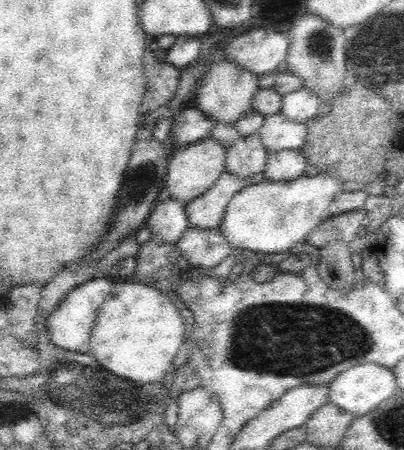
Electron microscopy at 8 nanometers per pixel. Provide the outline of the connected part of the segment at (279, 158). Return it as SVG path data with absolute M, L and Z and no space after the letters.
M301 149L279 150L278 153L269 153L264 168L264 180L270 182L296 180L304 175L304 168L308 161Z

